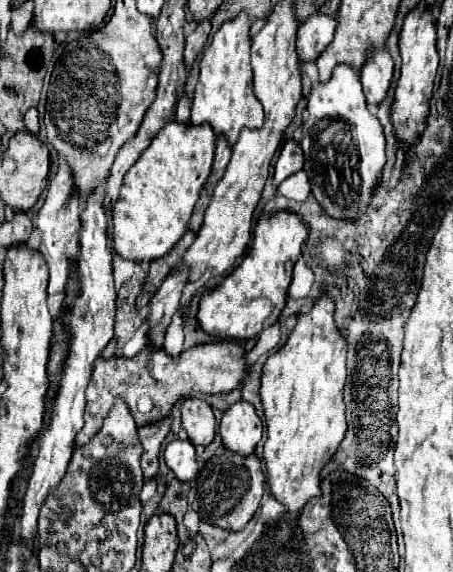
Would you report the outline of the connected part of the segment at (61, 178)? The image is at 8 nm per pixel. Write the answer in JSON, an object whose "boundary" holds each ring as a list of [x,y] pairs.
{"boundary":[[[61,163],[57,175],[51,177],[51,181],[49,181],[45,205],[41,207],[41,211],[37,215],[37,227],[43,229],[43,241],[41,241],[39,251],[43,253],[43,257],[47,259],[47,265],[49,265],[47,293],[49,295],[63,293],[67,277],[69,277],[69,259],[77,255],[77,237],[79,237],[79,233],[77,233],[79,231],[79,203],[73,195],[73,177],[71,177],[71,169],[67,163]]]}

